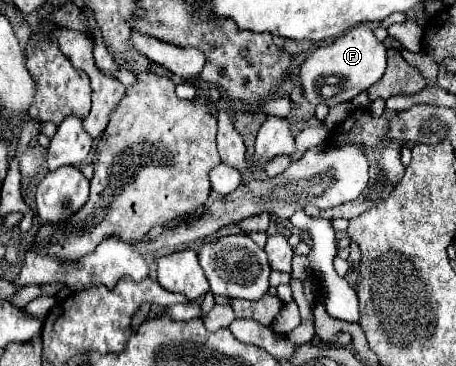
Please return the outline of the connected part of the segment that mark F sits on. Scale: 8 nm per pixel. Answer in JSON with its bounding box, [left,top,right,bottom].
[300,26,386,106]

